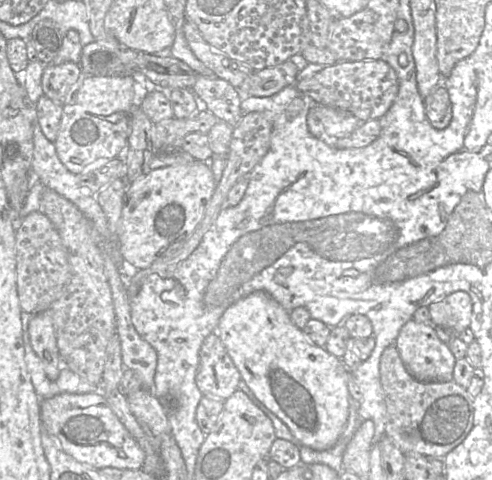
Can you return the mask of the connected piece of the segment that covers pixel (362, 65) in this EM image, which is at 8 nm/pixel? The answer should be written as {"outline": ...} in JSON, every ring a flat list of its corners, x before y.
{"outline":[[382,59,356,62,338,61,325,66,309,78,295,83,296,88,311,97,316,105,324,105,351,113,361,122,381,119,398,93,398,79,392,67]]}

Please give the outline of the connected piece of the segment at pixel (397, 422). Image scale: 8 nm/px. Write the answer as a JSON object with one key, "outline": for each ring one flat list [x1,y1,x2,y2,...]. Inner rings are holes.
{"outline":[[394,345,387,347,380,358,380,381,386,404,385,436,390,438,404,455,425,455,443,459,464,441,474,425,473,398,467,389,454,381,421,382,405,367]]}

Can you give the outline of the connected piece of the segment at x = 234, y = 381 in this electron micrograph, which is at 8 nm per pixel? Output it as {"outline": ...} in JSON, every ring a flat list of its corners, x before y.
{"outline":[[210,334,204,339,199,358,196,384,204,397,227,399,239,389,241,374,219,337]]}

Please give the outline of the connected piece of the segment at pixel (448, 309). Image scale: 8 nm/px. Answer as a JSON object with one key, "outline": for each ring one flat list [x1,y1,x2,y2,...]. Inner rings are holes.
{"outline":[[453,292,428,306,430,323,459,333,469,328,472,316,472,300,468,293]]}

